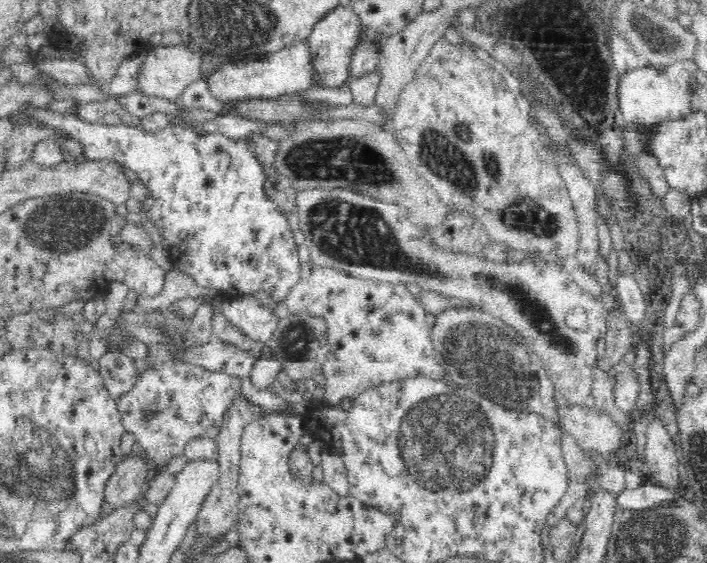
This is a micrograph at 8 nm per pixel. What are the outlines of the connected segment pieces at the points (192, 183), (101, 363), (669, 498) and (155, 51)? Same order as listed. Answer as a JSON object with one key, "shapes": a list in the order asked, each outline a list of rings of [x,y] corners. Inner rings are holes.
{"shapes":[[[[26,106],[23,110],[26,114],[37,120],[38,122],[60,128],[64,133],[78,140],[82,146],[82,156],[90,159],[108,159],[110,161],[122,164],[130,171],[134,171],[136,176],[144,183],[148,194],[146,198],[142,200],[142,210],[140,214],[144,218],[148,218],[149,222],[154,224],[154,228],[162,234],[163,246],[168,250],[168,258],[172,262],[173,268],[176,268],[178,272],[184,272],[186,276],[190,276],[200,288],[206,288],[206,290],[214,290],[218,292],[219,296],[224,298],[238,298],[240,296],[254,295],[258,292],[265,292],[274,300],[274,306],[284,300],[290,289],[298,282],[301,273],[301,263],[298,257],[298,246],[294,241],[293,231],[288,225],[287,215],[282,214],[279,208],[276,206],[276,202],[272,201],[272,198],[268,198],[268,194],[264,193],[264,184],[269,175],[267,167],[261,165],[258,161],[258,157],[255,156],[251,146],[245,139],[231,139],[220,133],[206,134],[202,136],[192,130],[189,126],[174,126],[168,125],[166,128],[156,132],[150,132],[142,129],[138,129],[138,126],[132,126],[132,124],[118,124],[117,126],[110,126],[110,124],[89,123],[79,119],[74,112],[66,112],[64,115],[55,113],[49,109],[29,108]]],[[[112,350],[101,357],[95,365],[112,400],[120,399],[122,394],[126,394],[134,386],[139,372],[134,358],[125,357]]],[[[644,483],[638,488],[624,488],[614,494],[615,507],[623,510],[640,511],[648,508],[670,506],[678,497],[678,491],[658,484]]],[[[189,44],[154,47],[138,69],[137,90],[144,96],[176,101],[186,87],[201,77],[201,53]]]]}

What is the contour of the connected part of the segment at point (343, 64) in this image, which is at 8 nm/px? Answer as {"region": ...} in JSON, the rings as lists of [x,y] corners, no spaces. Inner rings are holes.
{"region":[[[338,6],[322,19],[308,38],[310,51],[314,55],[316,79],[318,79],[318,86],[340,88],[347,81],[350,56],[352,56],[351,48],[358,42],[358,26],[361,22],[355,12],[345,6]]]}

